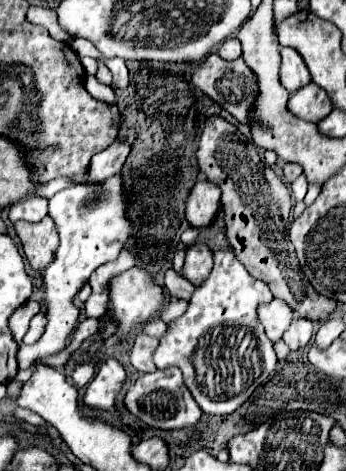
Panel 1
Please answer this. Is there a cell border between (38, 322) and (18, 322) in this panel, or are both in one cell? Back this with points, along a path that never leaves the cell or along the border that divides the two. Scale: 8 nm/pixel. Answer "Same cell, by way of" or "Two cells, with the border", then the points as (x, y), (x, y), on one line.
Two cells, with the border (23, 343), (23, 338), (25, 337), (25, 334), (27, 333), (27, 330), (30, 326), (30, 321), (35, 317), (35, 314), (38, 314), (42, 309)

